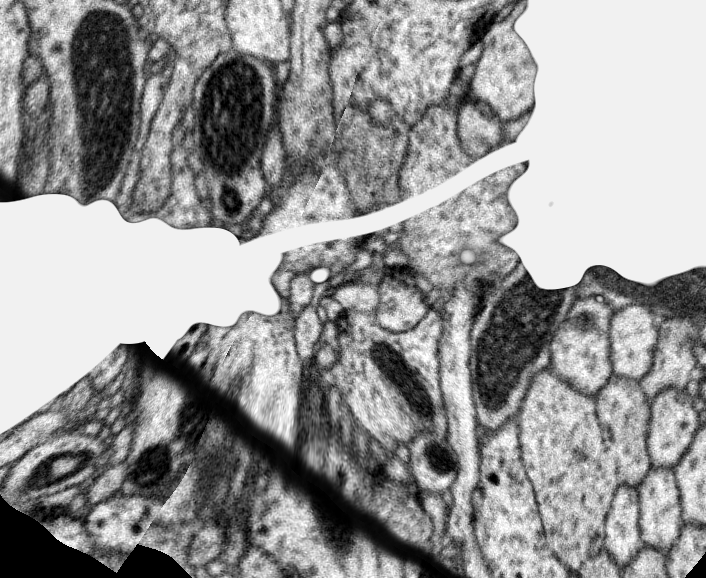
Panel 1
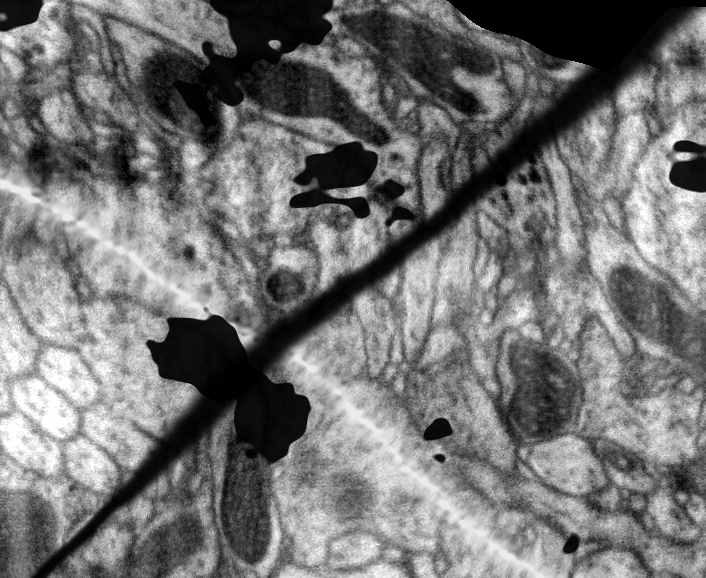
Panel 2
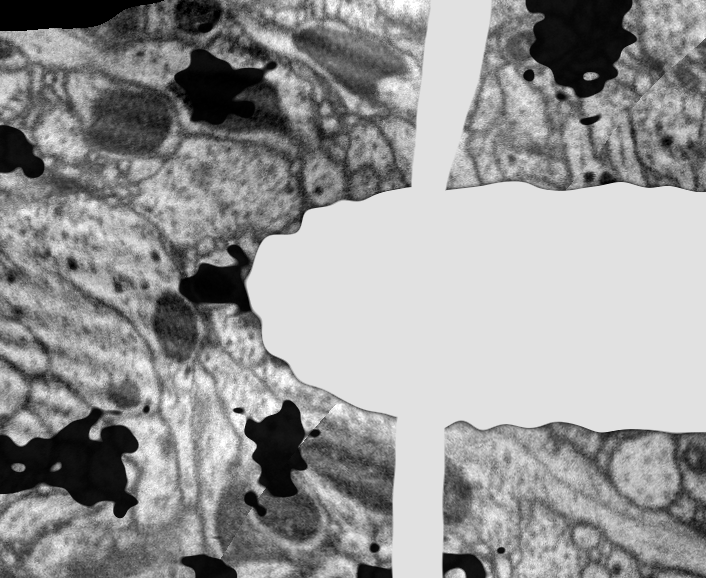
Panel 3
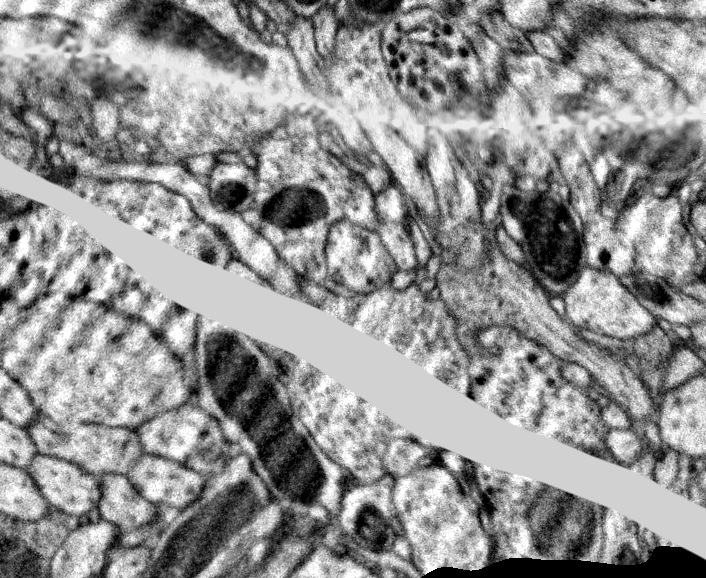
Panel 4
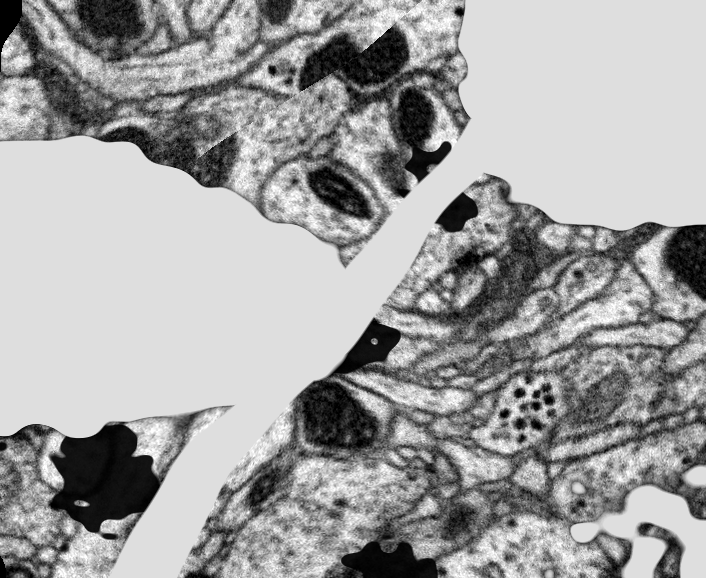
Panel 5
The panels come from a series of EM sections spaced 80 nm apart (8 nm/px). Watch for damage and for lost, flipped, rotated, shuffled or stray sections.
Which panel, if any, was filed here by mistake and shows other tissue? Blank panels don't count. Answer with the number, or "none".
none

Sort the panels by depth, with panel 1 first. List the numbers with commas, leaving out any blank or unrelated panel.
1, 4, 2, 3, 5

